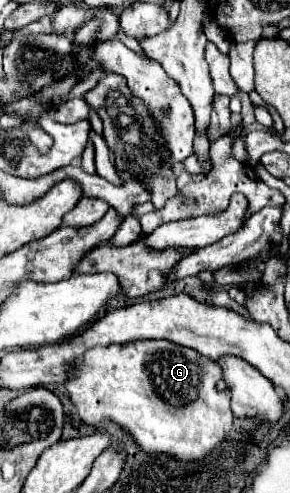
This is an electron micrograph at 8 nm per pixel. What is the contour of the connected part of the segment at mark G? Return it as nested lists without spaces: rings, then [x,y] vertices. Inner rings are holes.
[[[162,339],[90,349],[66,389],[86,425],[98,429],[106,427],[106,423],[114,423],[122,431],[130,433],[138,449],[148,455],[164,453],[184,463],[200,463],[212,453],[212,449],[228,439],[232,429],[234,415],[230,409],[230,389],[218,389],[222,379],[222,367],[212,359],[206,359],[194,349]]]

